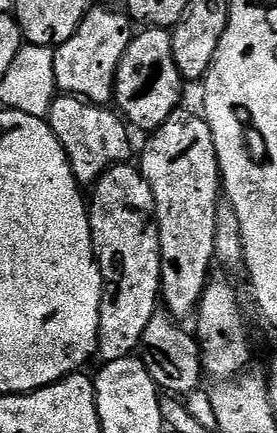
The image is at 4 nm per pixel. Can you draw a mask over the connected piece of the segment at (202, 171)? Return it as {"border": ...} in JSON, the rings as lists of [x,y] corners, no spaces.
{"border":[[[179,110],[172,113],[164,126],[157,128],[149,137],[142,152],[140,171],[152,186],[154,195],[154,218],[158,222],[160,255],[162,255],[161,303],[165,311],[175,318],[193,317],[206,289],[210,266],[214,261],[214,239],[216,238],[217,206],[220,201],[220,173],[218,155],[212,138],[212,130],[201,115]]]}

